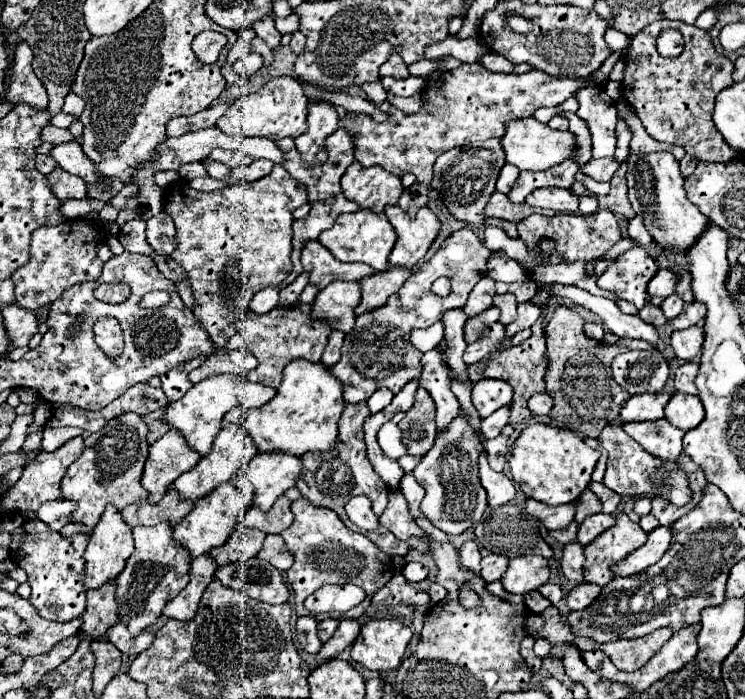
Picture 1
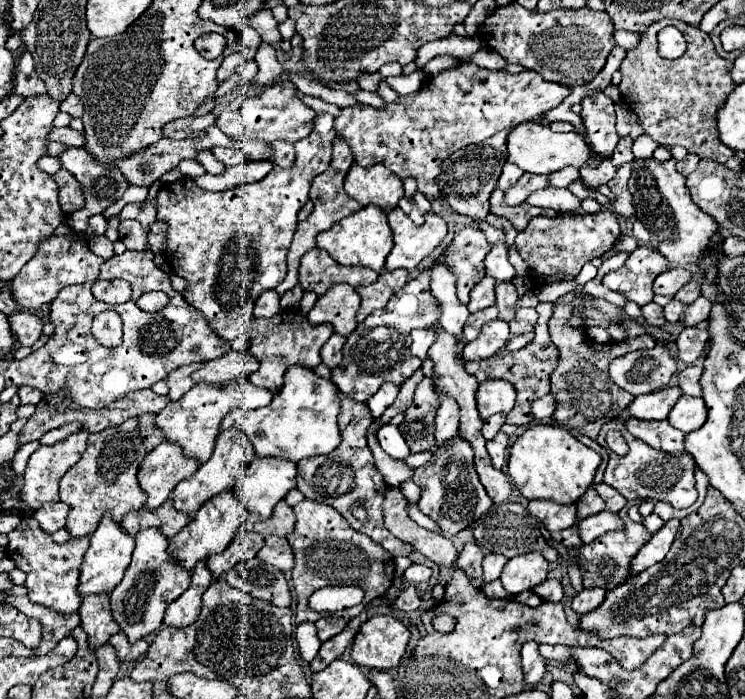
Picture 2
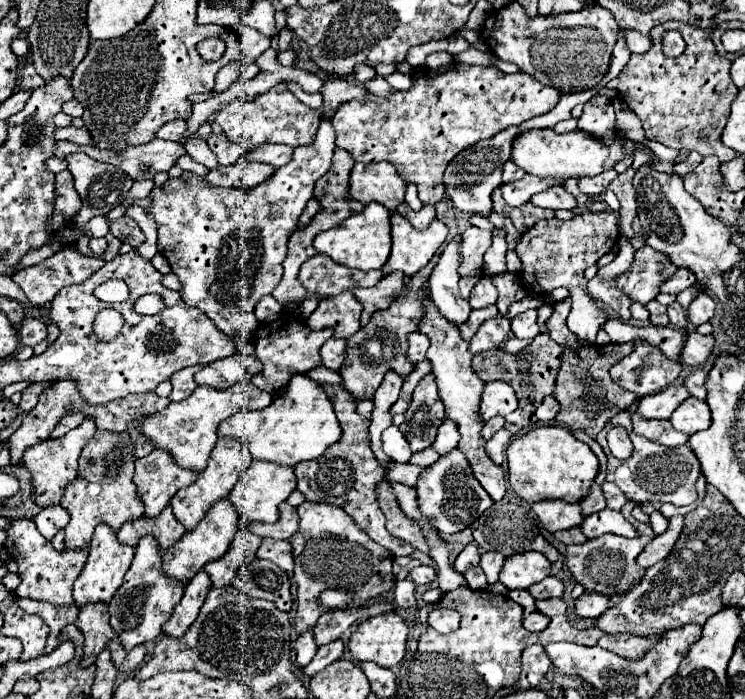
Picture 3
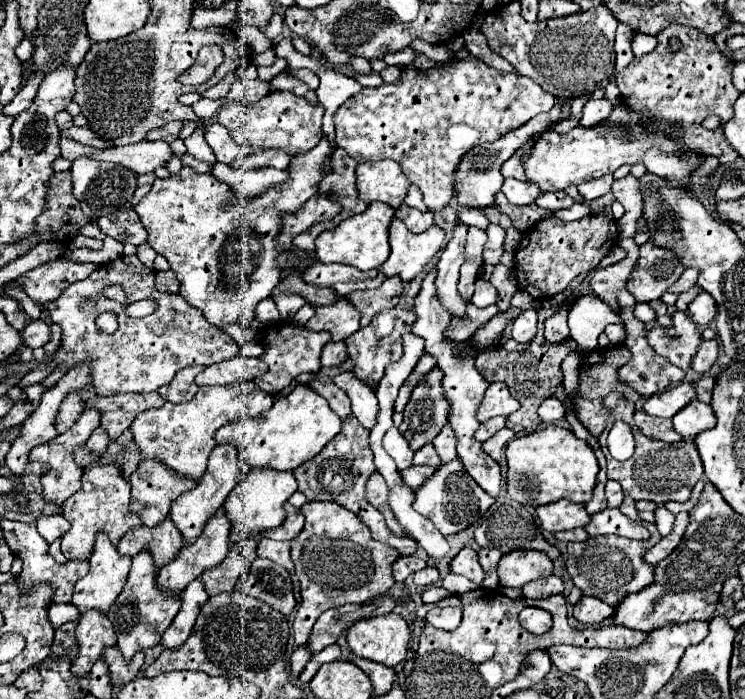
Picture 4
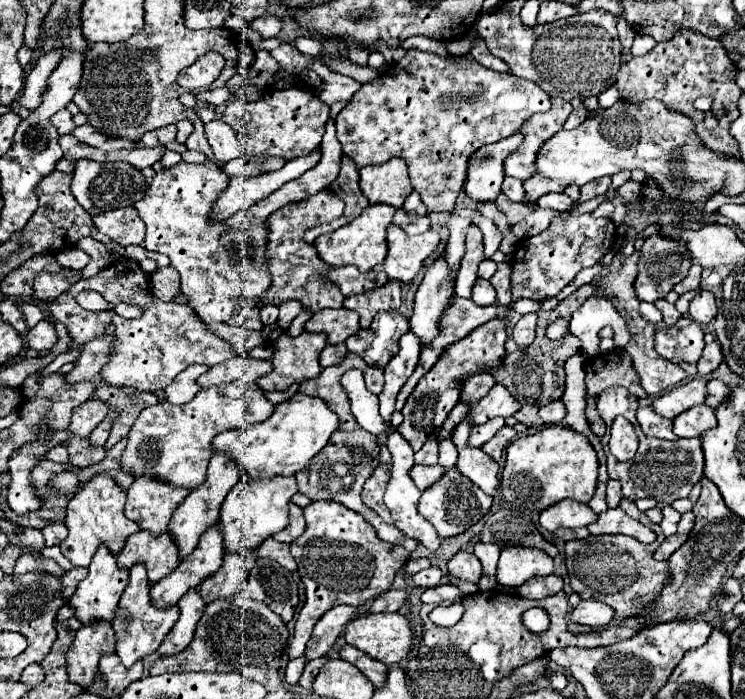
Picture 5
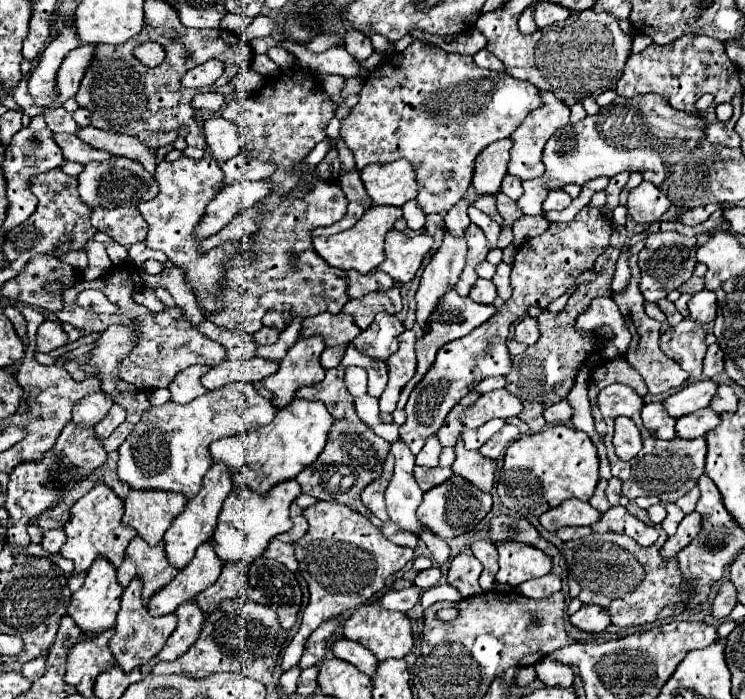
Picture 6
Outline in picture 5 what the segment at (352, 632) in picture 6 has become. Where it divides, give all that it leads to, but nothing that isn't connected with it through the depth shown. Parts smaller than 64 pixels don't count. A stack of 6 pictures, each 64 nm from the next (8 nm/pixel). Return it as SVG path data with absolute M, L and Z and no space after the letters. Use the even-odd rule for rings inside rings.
M364 614L346 626L344 638L374 660L398 664L408 656L412 632L402 614Z

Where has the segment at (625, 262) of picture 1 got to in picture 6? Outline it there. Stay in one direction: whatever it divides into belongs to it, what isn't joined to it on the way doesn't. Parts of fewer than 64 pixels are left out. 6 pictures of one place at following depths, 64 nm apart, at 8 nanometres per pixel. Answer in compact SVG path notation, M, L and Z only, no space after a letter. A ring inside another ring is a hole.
M678 232L650 234L644 242L644 250L638 254L638 266L642 272L640 292L644 300L658 302L692 276L692 270L696 266L696 238L688 238Z

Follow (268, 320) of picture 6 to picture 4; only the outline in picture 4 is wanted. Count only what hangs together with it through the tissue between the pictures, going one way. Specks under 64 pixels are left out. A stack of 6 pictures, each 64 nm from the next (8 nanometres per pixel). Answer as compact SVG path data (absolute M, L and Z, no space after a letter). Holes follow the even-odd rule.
M264 298L258 306L256 306L256 320L264 326L270 326L270 324L276 324L280 320L280 312L274 304L272 298Z

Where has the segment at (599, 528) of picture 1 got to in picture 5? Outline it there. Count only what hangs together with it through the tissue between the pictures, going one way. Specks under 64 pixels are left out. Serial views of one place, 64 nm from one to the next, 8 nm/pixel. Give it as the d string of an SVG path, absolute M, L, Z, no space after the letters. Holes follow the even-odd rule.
M620 508L598 514L598 520L592 522L588 526L588 530L590 530L590 534L626 534L626 536L636 538L638 542L656 540L656 534L650 528L646 528L638 520L626 516Z

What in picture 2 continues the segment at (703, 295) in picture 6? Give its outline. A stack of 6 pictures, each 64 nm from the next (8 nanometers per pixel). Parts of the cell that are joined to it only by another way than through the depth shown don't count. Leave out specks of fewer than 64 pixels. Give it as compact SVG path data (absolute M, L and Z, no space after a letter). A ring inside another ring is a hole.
M702 296L698 300L694 300L690 306L686 306L684 316L682 316L682 324L684 326L696 326L698 322L706 320L710 316L710 300L704 300Z

